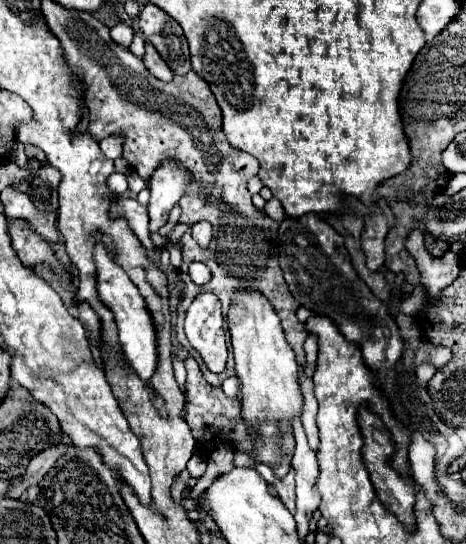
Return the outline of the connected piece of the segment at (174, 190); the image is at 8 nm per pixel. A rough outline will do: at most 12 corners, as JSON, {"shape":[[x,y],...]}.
{"shape":[[175,160],[149,182],[149,232],[167,224],[169,210],[191,184]]}

